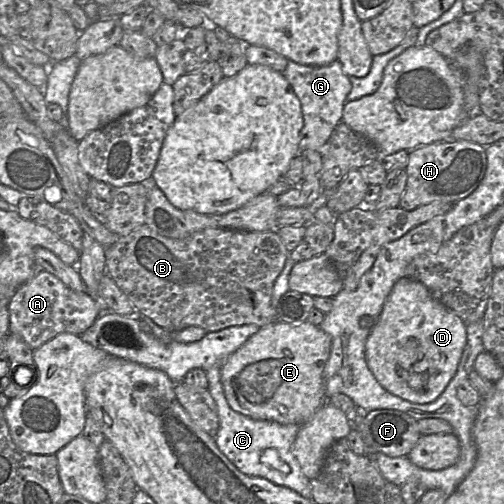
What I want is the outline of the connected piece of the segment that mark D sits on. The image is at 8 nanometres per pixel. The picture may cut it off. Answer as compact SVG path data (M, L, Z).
M403 277L393 286L365 344L368 368L389 393L416 404L435 401L454 377L467 341L465 323L433 298L418 280Z

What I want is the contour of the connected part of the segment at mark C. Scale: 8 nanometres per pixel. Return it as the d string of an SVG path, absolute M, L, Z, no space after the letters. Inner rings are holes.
M220 367L206 371L207 390L210 393L219 418L219 428L214 435L215 443L221 453L243 474L250 477L264 478L273 484L289 488L305 499L311 499L310 480L302 473L299 463L292 454L292 445L297 436L298 425L281 425L273 421L258 421L233 411L224 396L220 380ZM266 449L275 449L280 459L288 465L288 474L263 464L261 454Z

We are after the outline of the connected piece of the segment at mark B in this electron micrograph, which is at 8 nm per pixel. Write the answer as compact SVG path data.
M144 224L105 248L106 273L127 296L135 313L150 318L168 332L197 326L209 333L246 324L261 328L276 322L273 285L288 257L276 231L250 232L218 227L196 232L184 239L172 239L158 235Z

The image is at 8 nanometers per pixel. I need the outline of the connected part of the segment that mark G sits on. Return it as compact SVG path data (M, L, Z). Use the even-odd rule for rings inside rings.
M288 60L282 72L301 102L304 125L300 132L300 152L305 149L322 151L334 128L342 121L346 98L352 89L348 75L336 60L326 66L312 66Z

